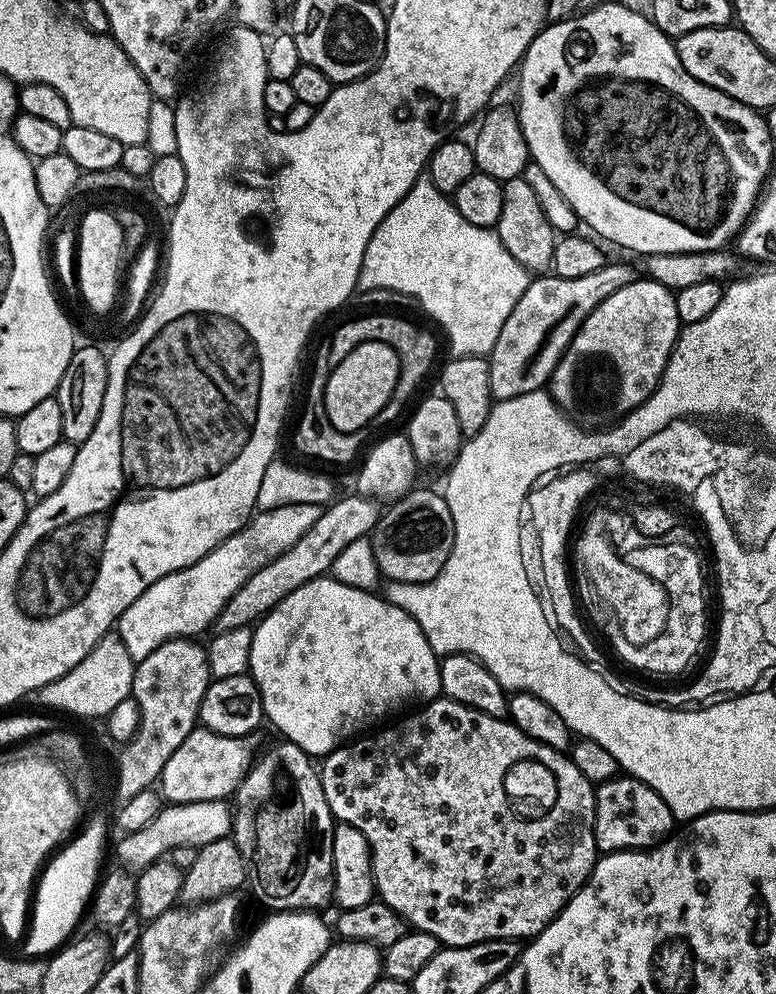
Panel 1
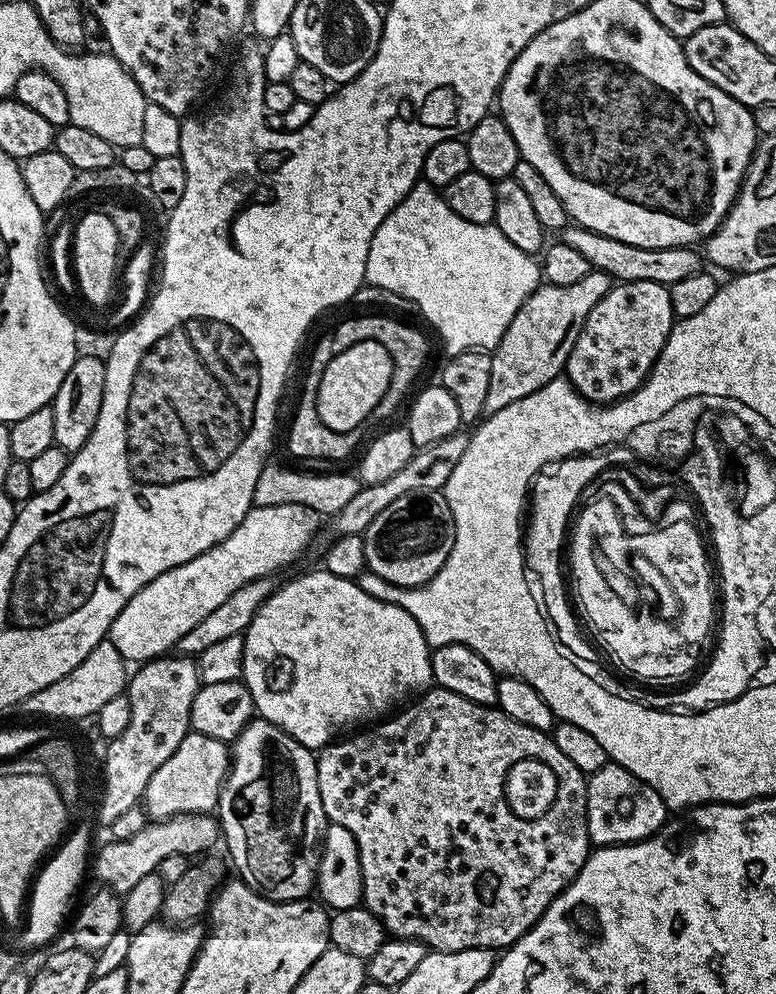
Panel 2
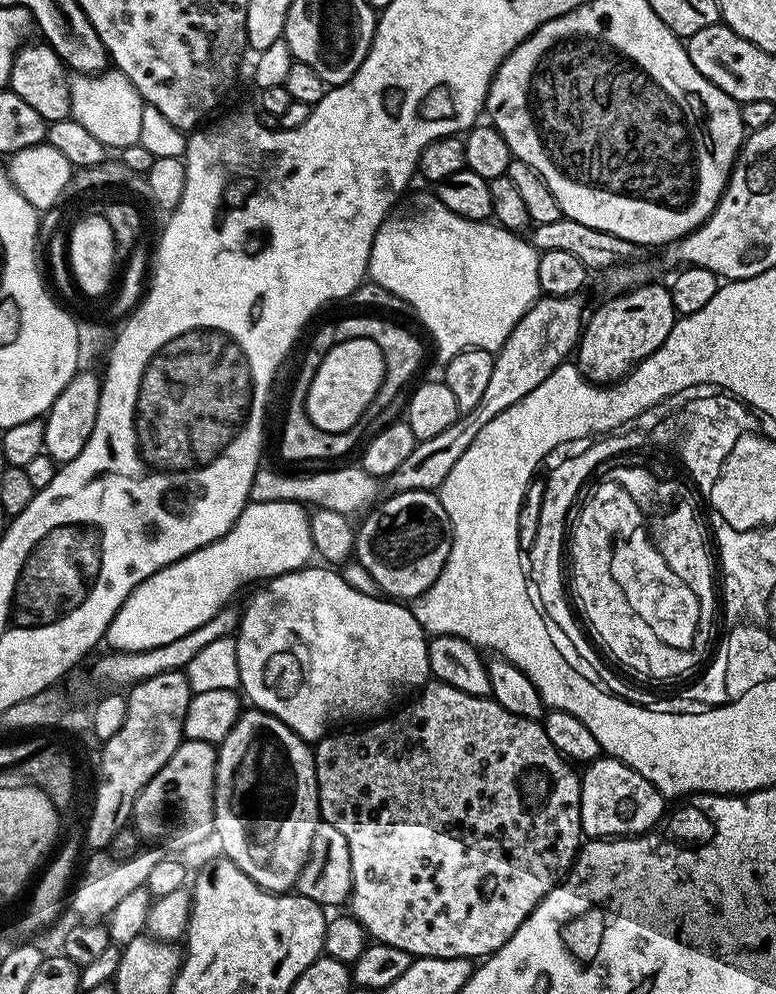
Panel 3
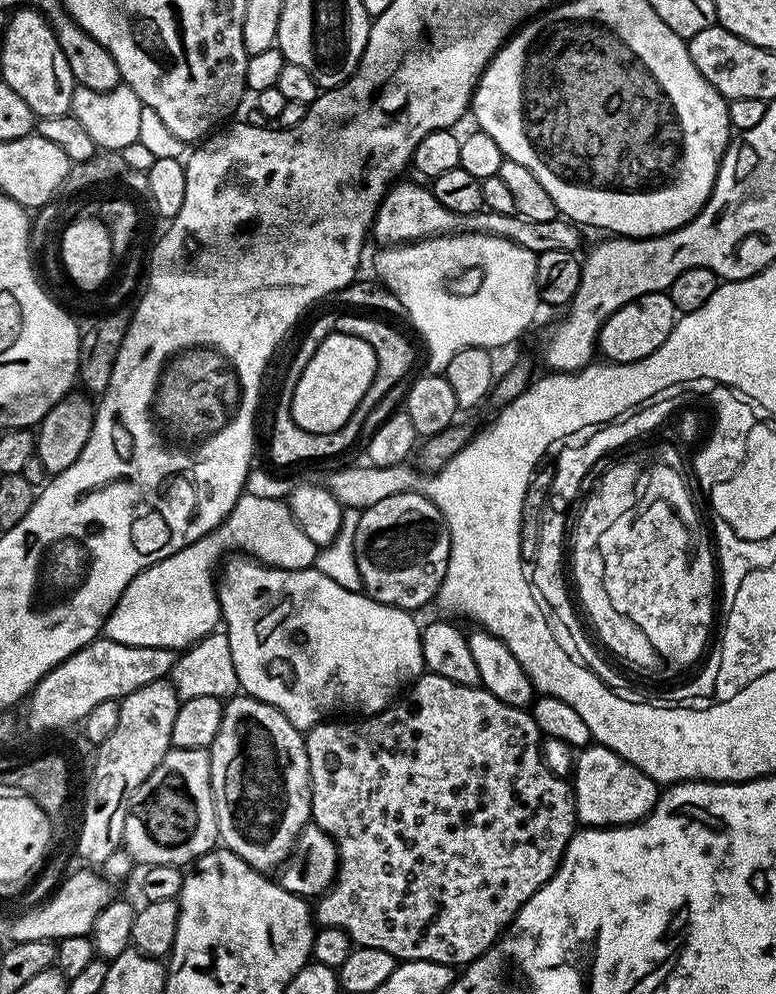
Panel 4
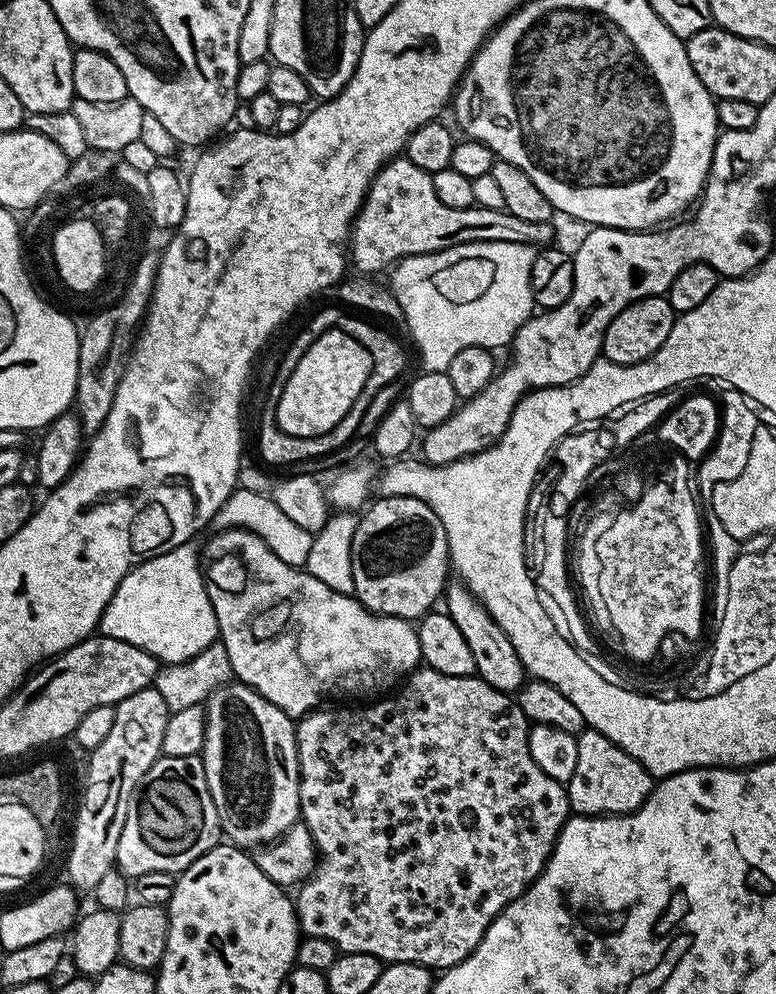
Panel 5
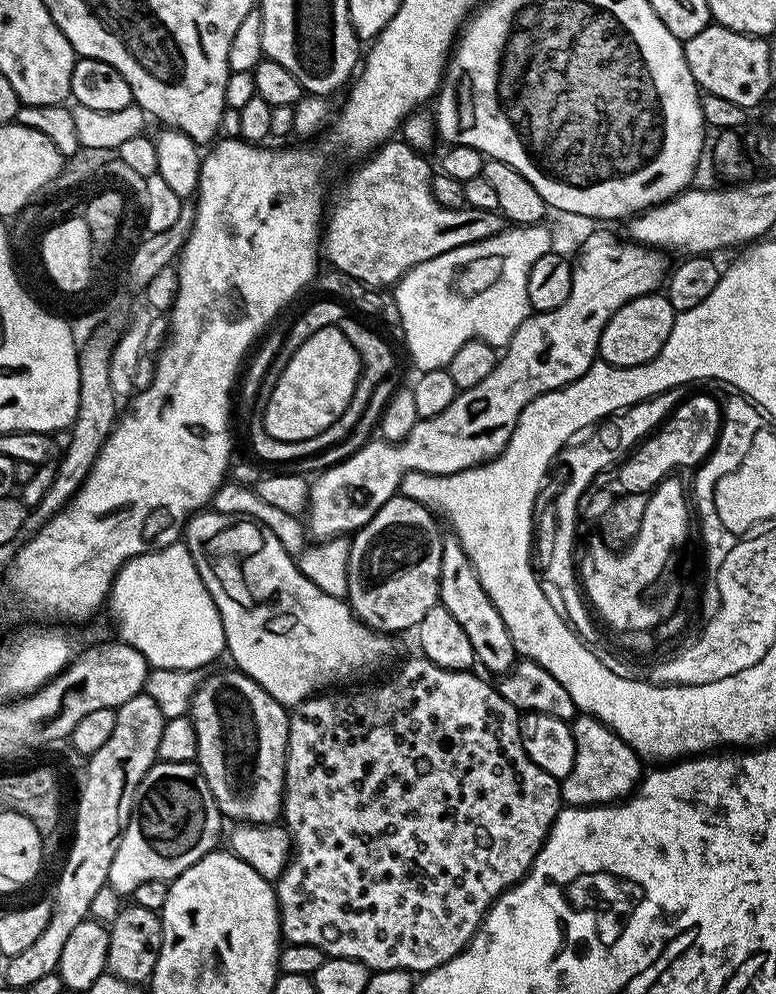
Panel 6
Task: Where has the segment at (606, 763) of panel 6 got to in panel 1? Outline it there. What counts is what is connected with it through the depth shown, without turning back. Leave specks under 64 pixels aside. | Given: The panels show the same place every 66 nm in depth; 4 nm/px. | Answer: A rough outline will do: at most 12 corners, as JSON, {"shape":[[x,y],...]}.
{"shape":[[620,774],[595,785],[601,853],[647,850],[671,833],[670,806]]}

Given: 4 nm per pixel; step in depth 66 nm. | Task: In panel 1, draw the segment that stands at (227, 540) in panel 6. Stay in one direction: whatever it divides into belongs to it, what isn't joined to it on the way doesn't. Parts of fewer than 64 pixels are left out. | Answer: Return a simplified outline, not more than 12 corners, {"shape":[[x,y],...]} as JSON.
{"shape":[[331,575],[252,628],[267,723],[327,756],[440,660],[406,610]]}

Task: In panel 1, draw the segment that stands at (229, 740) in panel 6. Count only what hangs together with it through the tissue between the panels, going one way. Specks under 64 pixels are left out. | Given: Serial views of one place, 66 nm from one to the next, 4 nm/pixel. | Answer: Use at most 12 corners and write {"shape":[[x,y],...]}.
{"shape":[[286,739],[236,787],[230,836],[268,910],[334,900],[334,817]]}

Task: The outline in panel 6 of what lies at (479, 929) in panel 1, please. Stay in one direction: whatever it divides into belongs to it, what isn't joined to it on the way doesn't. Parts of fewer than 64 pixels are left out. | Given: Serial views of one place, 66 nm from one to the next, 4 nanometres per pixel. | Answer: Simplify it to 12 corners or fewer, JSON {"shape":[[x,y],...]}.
{"shape":[[416,654],[291,709],[287,943],[423,974],[560,780]]}

